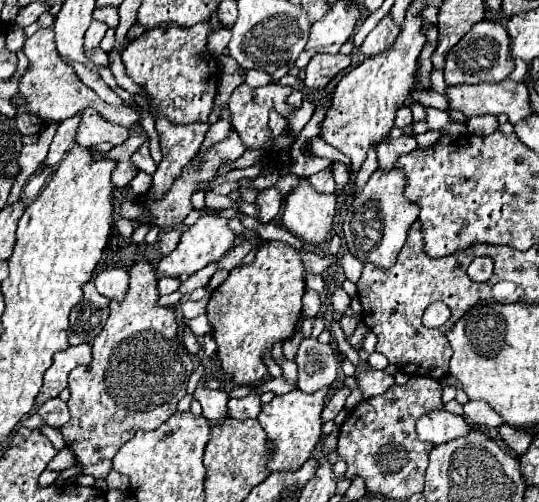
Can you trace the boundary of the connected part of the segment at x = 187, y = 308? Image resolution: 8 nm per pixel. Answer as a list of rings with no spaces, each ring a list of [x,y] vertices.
[[[204,297],[202,300],[193,302],[191,300],[187,300],[185,303],[182,304],[181,310],[183,316],[186,320],[196,318],[200,314],[206,312],[206,306],[209,301],[210,297]]]

